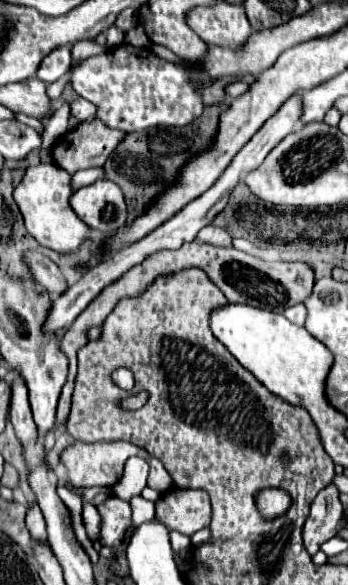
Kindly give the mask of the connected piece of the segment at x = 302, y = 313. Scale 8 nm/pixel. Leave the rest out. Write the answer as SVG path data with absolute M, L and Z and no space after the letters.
M297 304L297 306L293 306L293 308L287 308L287 310L285 310L285 316L287 316L293 324L303 326L303 324L305 324L305 318L307 318L307 308L305 308L303 304Z

